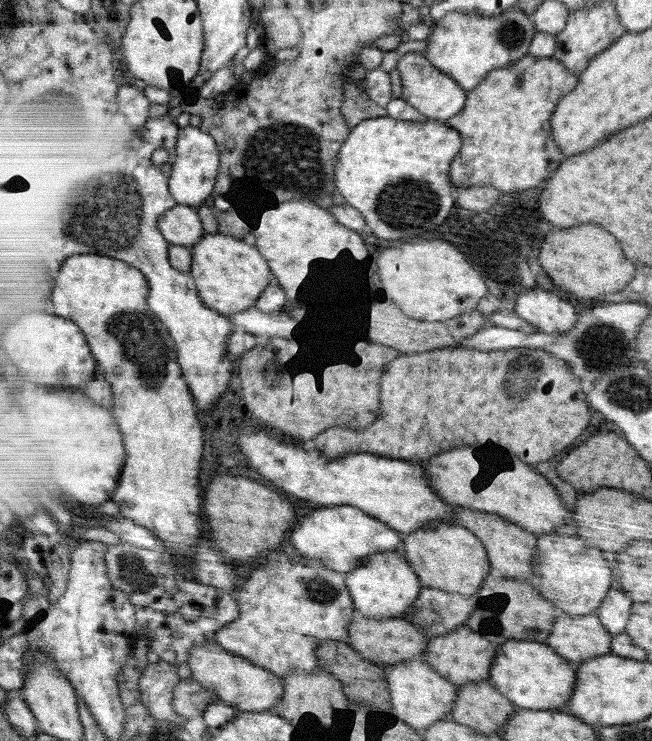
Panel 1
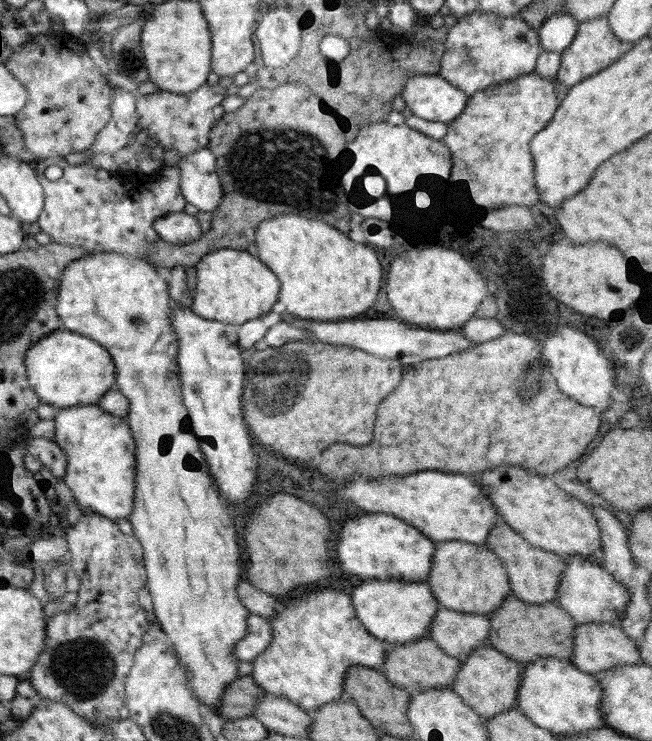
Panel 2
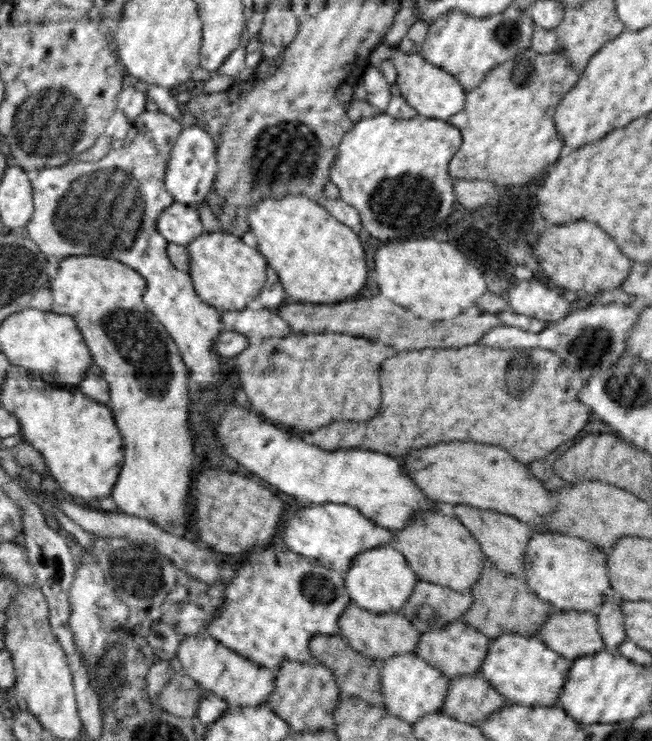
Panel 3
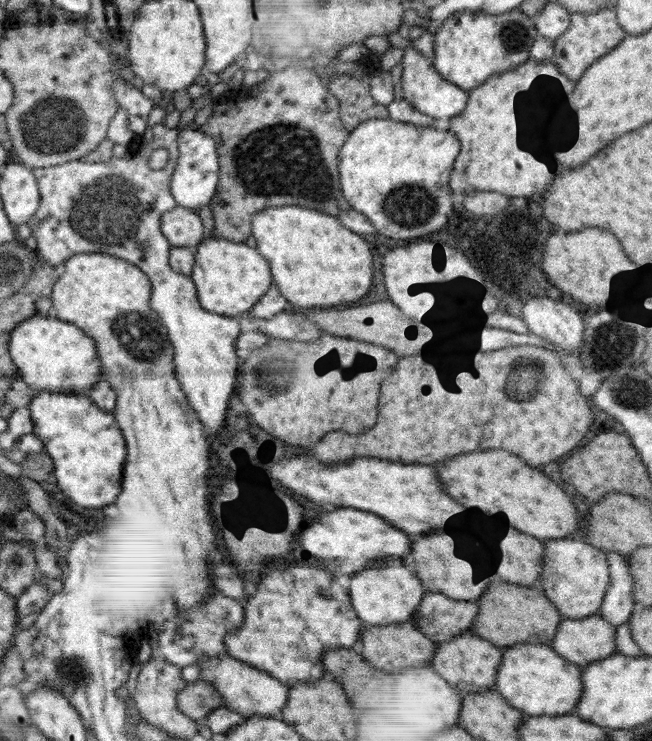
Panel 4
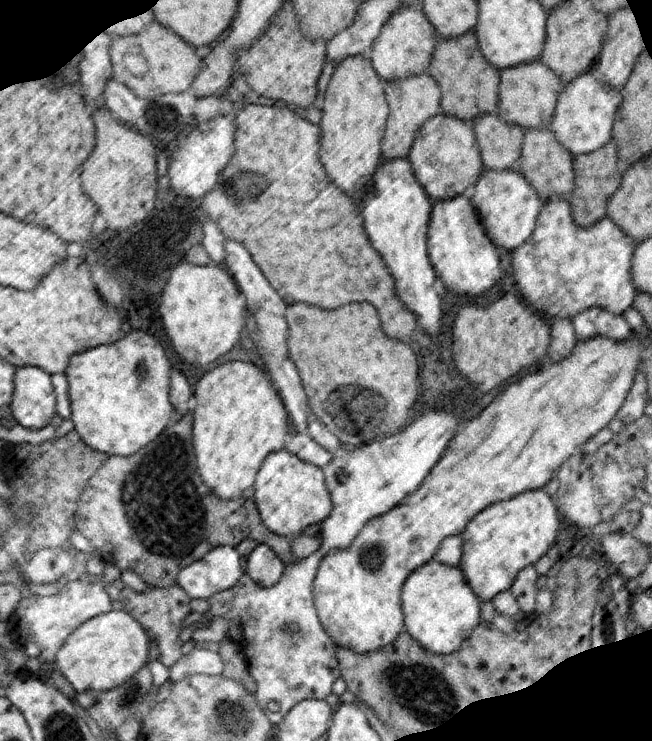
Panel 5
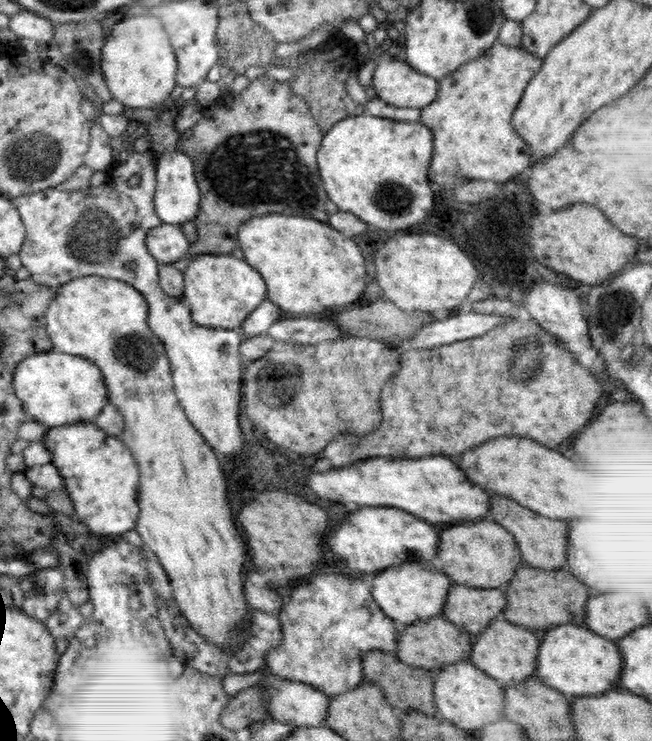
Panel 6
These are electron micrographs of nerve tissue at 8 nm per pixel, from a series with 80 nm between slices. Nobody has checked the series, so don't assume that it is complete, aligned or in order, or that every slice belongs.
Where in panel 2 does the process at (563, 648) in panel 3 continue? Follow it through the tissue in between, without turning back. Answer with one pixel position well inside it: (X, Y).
(597, 648)

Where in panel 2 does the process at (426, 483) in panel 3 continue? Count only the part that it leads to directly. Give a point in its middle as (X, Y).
(538, 510)

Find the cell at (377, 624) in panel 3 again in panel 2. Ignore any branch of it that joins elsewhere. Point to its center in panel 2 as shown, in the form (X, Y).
(421, 665)

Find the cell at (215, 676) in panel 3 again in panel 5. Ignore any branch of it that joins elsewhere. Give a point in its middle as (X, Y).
(651, 265)

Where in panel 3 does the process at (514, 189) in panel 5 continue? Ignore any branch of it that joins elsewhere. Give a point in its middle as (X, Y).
(381, 581)

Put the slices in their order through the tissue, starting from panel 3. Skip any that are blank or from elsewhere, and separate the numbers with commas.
3, 1, 4, 6, 5, 2

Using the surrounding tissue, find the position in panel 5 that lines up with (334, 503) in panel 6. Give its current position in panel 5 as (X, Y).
(447, 316)

